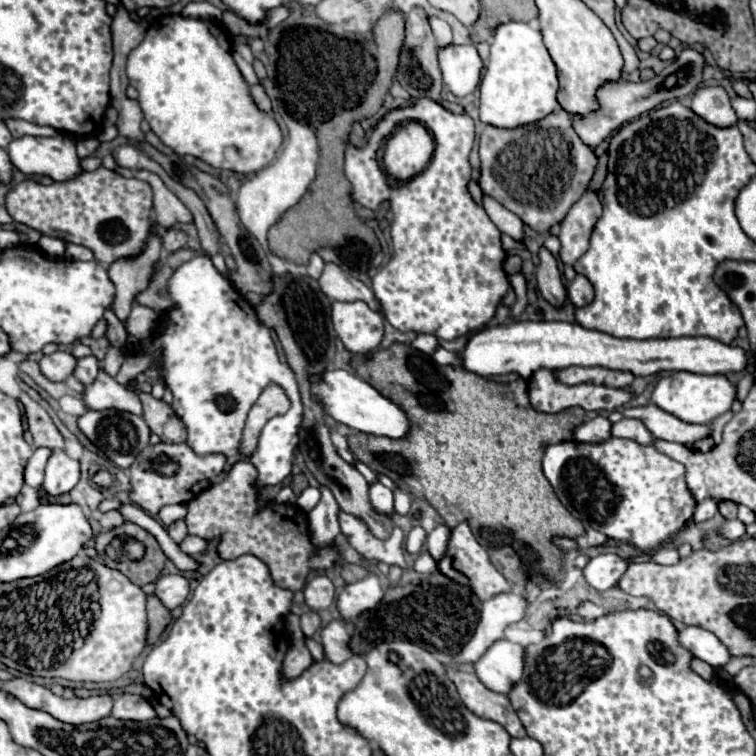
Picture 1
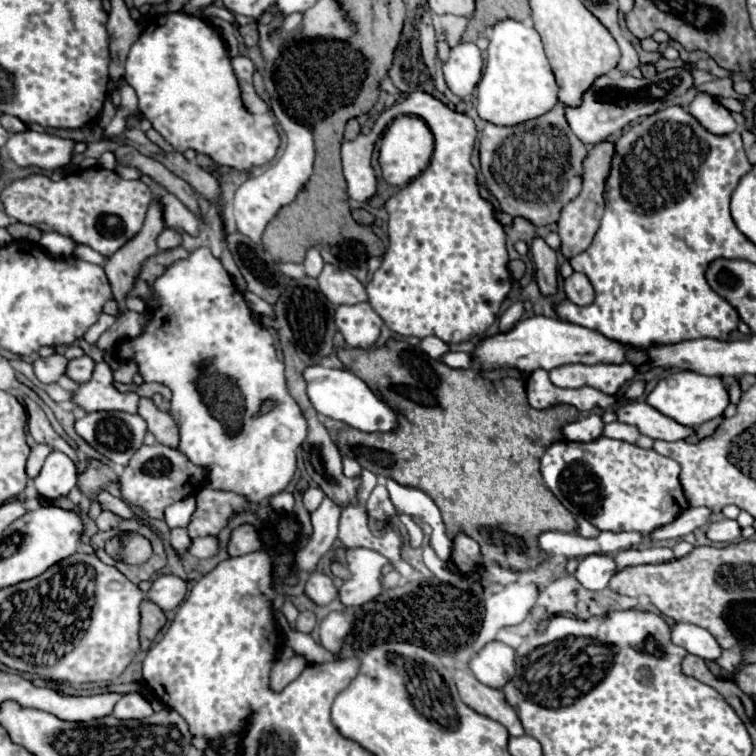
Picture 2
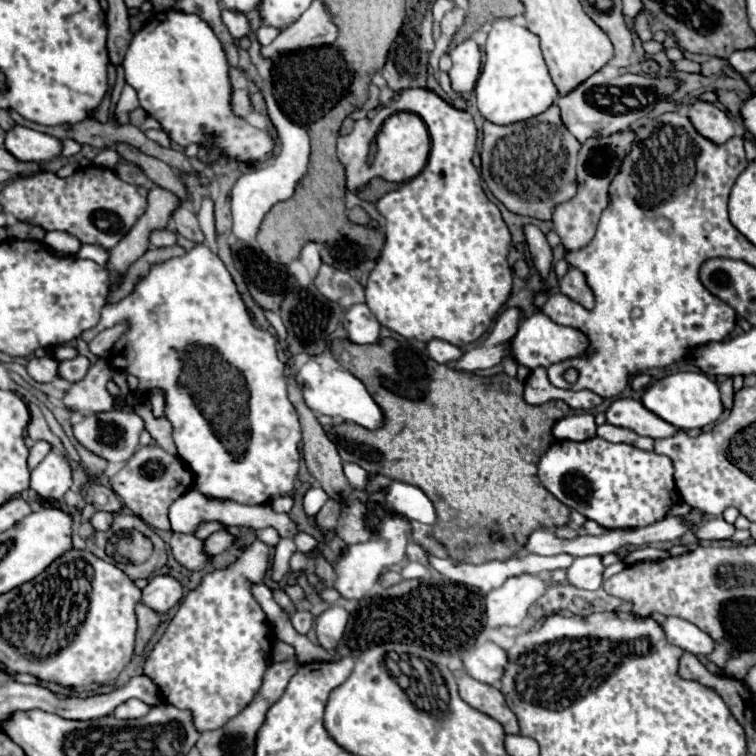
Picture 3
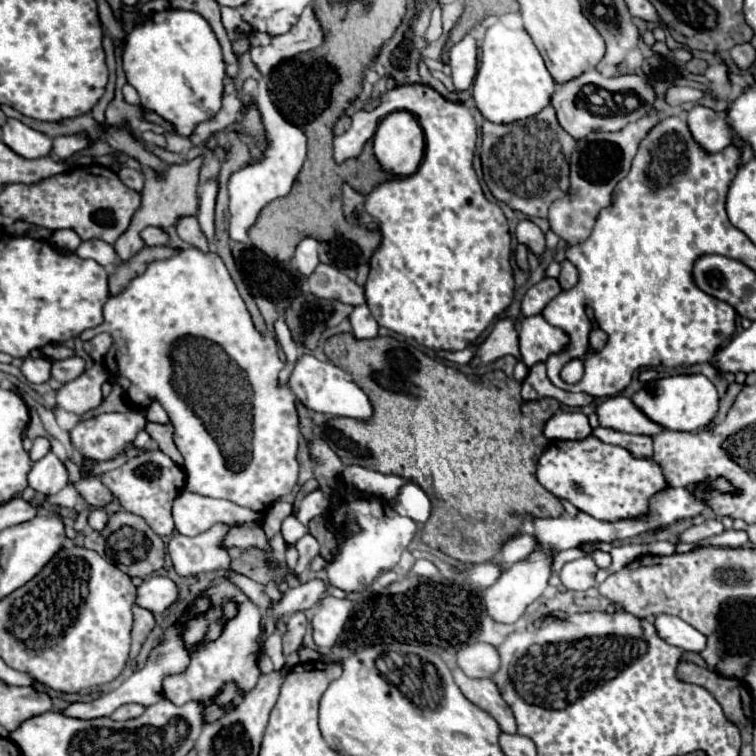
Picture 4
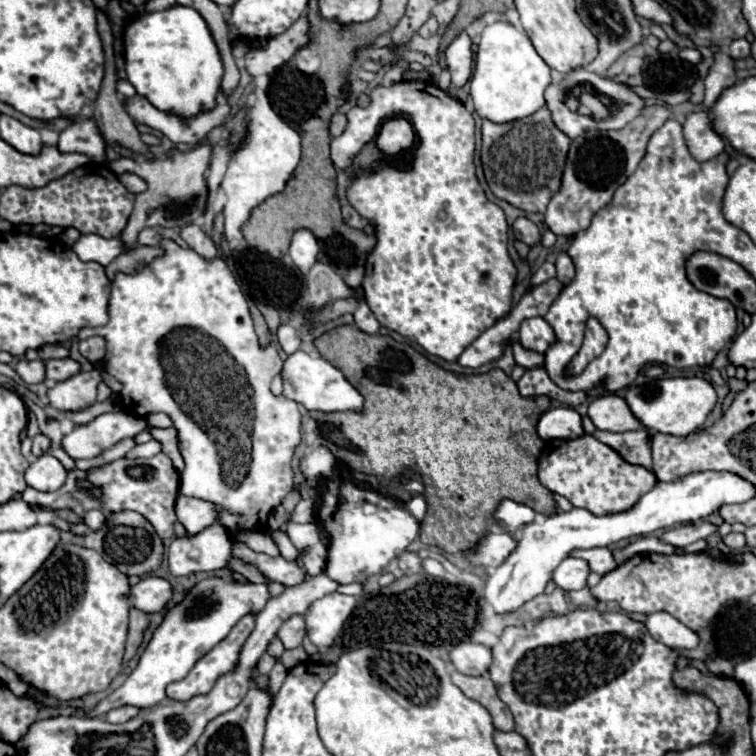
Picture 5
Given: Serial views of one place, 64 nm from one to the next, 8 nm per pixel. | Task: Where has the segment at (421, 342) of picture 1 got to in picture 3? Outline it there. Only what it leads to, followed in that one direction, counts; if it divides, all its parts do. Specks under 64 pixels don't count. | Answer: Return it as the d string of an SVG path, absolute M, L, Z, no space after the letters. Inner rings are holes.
M432 340L432 342L428 342L426 348L428 348L428 354L440 364L452 364L452 362L456 364L462 358L460 348L452 346L448 342L442 342L442 340Z

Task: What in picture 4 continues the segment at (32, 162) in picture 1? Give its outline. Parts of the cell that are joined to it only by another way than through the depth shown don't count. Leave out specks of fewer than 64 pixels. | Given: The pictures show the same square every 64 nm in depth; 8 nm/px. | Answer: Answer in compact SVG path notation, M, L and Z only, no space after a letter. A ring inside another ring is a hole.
M8 118L2 124L2 142L24 158L42 158L52 150L52 140L46 134L32 130L14 118Z

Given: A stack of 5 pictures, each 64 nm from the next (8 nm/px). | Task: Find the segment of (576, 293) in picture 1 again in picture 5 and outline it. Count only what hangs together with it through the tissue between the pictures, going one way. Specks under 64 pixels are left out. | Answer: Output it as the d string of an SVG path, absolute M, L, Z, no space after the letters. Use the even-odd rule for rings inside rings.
M562 252L556 260L556 278L566 286L568 282L572 282L574 278L574 264L572 264L572 258L568 258L566 252Z

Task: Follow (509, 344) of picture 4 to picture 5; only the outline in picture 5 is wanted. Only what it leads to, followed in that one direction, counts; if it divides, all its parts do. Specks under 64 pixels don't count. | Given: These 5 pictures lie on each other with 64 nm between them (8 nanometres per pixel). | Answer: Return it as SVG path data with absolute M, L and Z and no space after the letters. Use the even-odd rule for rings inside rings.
M514 342L512 348L514 348L514 358L516 358L516 364L518 364L518 366L522 366L522 368L526 368L526 370L532 370L532 368L544 364L544 356L542 356L542 354L524 350L518 342Z

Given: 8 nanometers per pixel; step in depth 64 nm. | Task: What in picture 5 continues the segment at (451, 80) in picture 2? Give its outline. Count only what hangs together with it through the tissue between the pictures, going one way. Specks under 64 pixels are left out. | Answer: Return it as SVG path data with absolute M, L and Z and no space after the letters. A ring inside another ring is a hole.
M460 32L454 42L446 48L446 62L448 62L448 70L452 74L452 84L454 86L464 86L470 76L472 76L472 62L474 62L474 54L472 54L472 40L466 32Z

